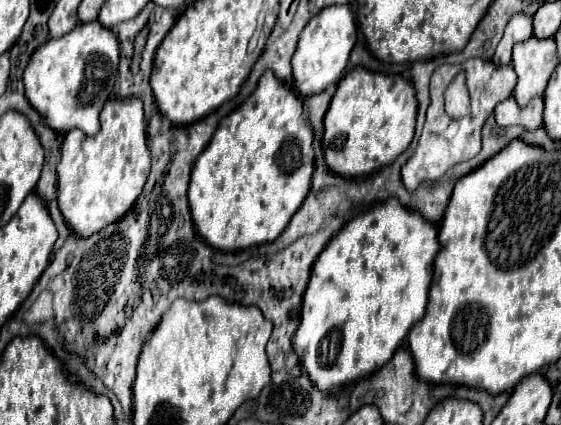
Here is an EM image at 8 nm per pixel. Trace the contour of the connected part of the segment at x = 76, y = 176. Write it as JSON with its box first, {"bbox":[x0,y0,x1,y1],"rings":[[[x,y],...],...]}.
{"bbox":[57,100,151,238],"rings":[[[109,100],[109,104],[101,110],[101,130],[95,136],[85,136],[81,130],[71,130],[63,140],[61,162],[57,164],[57,204],[65,222],[79,238],[89,238],[105,226],[121,220],[121,216],[131,210],[141,194],[149,176],[149,166],[151,152],[147,148],[147,122],[141,100]]]}

